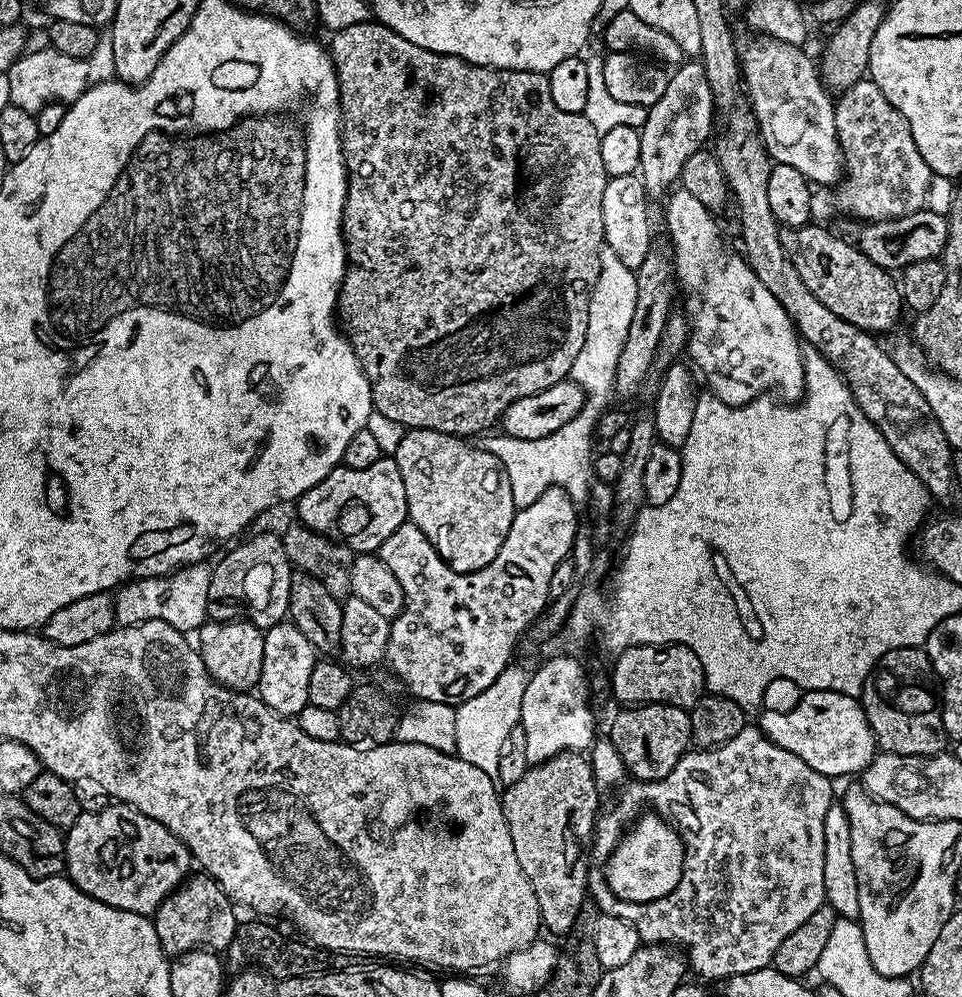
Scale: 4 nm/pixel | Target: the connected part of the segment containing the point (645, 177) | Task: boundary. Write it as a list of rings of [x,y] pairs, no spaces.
[[[685,62],[669,75],[662,98],[658,98],[658,102],[654,102],[648,109],[646,122],[638,130],[638,175],[644,183],[644,195],[652,202],[660,198],[662,200],[679,181],[686,158],[690,158],[690,154],[709,143],[707,140],[712,132],[712,116],[714,117],[716,112],[716,102],[712,99],[710,82],[706,78],[703,63],[695,63]]]

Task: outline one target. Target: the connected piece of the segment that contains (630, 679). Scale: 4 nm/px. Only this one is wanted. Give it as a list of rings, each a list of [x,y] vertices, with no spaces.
[[[643,644],[626,648],[615,657],[616,665],[610,671],[610,692],[624,706],[638,704],[669,704],[690,710],[705,695],[706,685],[702,662],[681,644]]]

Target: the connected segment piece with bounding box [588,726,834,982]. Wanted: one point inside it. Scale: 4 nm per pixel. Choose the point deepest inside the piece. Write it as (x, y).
(750, 813)

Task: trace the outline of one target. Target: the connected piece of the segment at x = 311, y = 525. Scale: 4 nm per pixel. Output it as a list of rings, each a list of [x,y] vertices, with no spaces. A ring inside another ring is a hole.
[[[382,458],[366,470],[337,466],[318,486],[306,490],[294,508],[304,527],[345,544],[356,554],[379,553],[382,542],[408,520],[406,486],[402,486],[402,474],[392,458]]]

